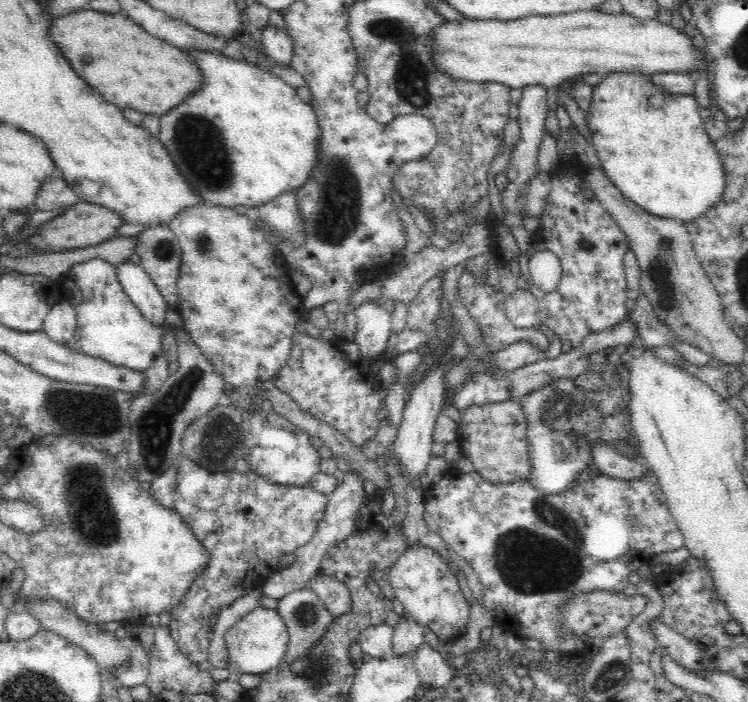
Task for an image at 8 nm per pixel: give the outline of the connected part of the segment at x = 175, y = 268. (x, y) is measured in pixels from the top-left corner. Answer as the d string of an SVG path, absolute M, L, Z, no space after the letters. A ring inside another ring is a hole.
M168 226L146 227L138 234L134 252L140 257L139 265L159 289L168 306L174 309L180 303L178 272L182 264L182 249Z

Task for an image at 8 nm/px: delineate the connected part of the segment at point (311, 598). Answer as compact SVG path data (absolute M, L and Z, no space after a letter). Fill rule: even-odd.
M308 586L283 596L277 601L276 609L289 633L288 650L283 660L286 665L306 657L332 624L333 614Z

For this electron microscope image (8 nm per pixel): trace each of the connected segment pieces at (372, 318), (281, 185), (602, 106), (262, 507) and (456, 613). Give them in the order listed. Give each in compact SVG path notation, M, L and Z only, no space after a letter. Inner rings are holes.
M380 301L362 302L352 310L357 322L357 329L351 338L359 347L363 358L368 359L368 366L372 366L372 359L380 359L386 351L386 342L392 330L391 312Z
M184 48L190 61L198 64L202 73L202 86L194 90L188 100L168 114L159 115L160 142L166 146L180 175L192 185L192 189L207 204L219 202L224 207L235 209L238 204L257 206L275 200L280 193L298 191L311 176L317 158L318 119L314 109L296 95L296 88L273 75L268 69L252 65L239 57L225 56L221 51Z
M610 73L593 88L586 120L592 135L594 149L598 153L602 170L618 191L651 216L664 220L696 220L720 201L726 190L726 175L720 154L708 136L704 120L698 110L700 105L692 94L677 95L661 90L640 73ZM661 92L665 96L662 108L648 106L648 96Z
M182 455L176 467L177 483L173 509L190 527L192 535L200 541L200 546L208 551L208 564L182 594L180 604L170 611L169 628L180 652L192 663L198 664L207 660L211 642L211 619L222 607L228 606L252 587L262 585L272 573L282 568L278 561L281 556L294 554L299 546L310 542L325 515L329 498L309 485L276 484L252 471L240 473L232 469L226 472L210 472Z
M410 545L389 566L384 577L403 604L402 615L417 620L422 627L427 626L449 649L466 633L470 606L458 586L458 577L450 571L440 554L427 546Z

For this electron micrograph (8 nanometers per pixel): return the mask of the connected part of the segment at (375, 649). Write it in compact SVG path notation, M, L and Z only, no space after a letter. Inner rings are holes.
M380 623L366 628L360 633L358 644L362 651L372 658L389 658L395 656L392 643L395 628Z

